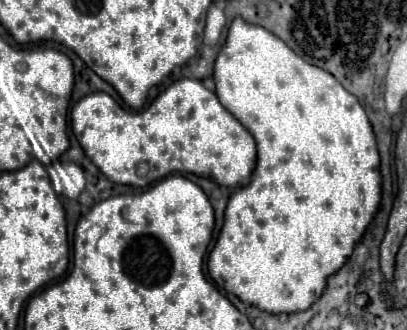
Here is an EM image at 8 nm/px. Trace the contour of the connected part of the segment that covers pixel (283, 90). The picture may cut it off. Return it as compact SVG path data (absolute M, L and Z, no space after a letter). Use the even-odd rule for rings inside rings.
M235 18L229 26L227 42L215 60L213 80L217 86L215 94L217 94L219 102L223 104L223 108L229 110L255 138L255 142L257 142L257 168L253 172L251 184L239 188L229 198L229 204L225 210L225 224L223 224L221 234L217 238L217 244L211 250L209 260L207 260L209 276L215 280L217 286L223 286L229 294L235 294L239 300L243 300L243 302L247 302L263 312L293 314L293 312L309 310L323 296L323 292L327 288L327 278L343 268L343 264L353 254L353 248L363 238L369 222L379 212L379 206L381 206L381 170L379 170L381 156L377 150L373 128L367 120L363 106L355 100L355 96L351 96L335 80L335 76L331 76L329 72L323 72L321 68L307 64L303 58L295 56L295 52L291 52L291 48L287 48L287 44L283 44L283 40L279 40L275 34L271 34L265 28L259 28L255 24L247 24L243 18Z

